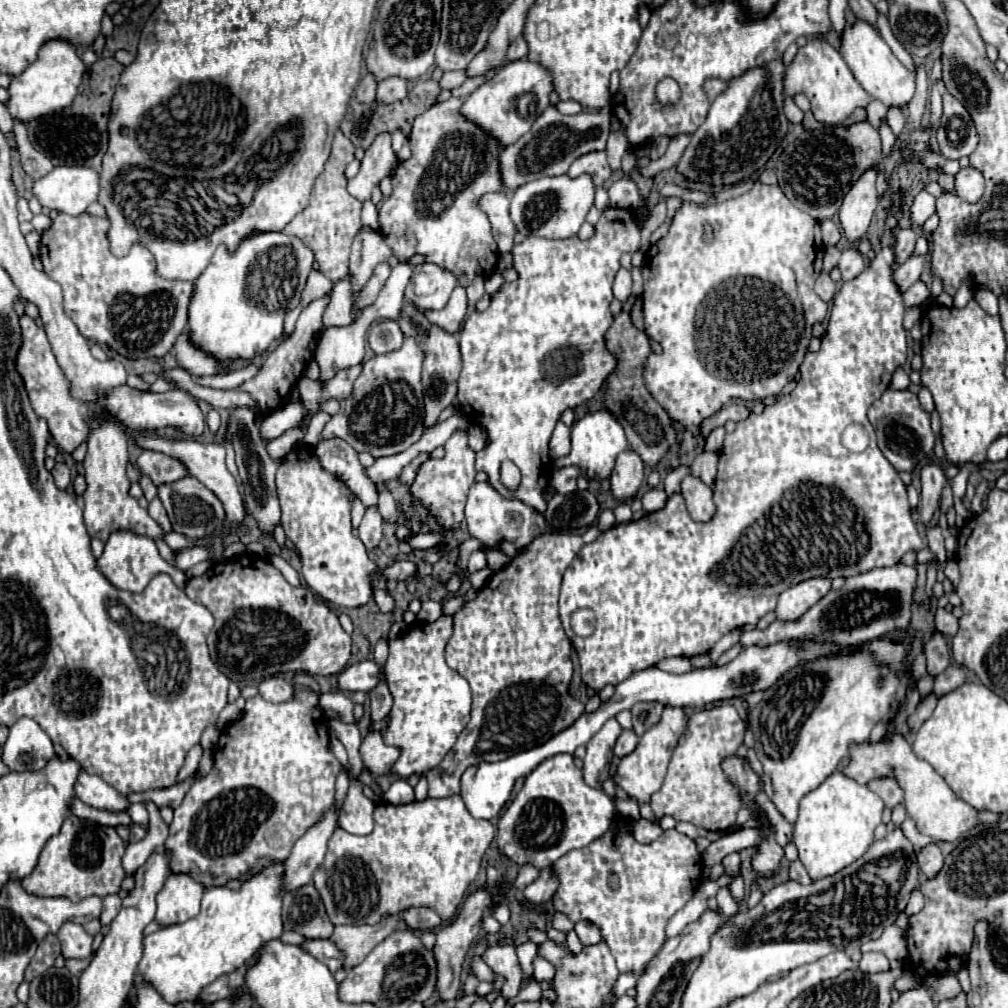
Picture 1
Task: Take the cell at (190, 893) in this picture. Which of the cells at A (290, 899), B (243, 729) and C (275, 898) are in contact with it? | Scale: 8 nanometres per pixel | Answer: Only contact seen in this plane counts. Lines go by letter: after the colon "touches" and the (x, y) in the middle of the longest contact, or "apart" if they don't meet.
A: apart
B: touches (191, 876)
C: touches (188, 918)

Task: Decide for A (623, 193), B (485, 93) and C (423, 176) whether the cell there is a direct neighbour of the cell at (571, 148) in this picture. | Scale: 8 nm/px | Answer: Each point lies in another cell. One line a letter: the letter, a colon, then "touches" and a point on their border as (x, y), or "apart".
A: apart
B: touches (528, 130)
C: touches (499, 170)

